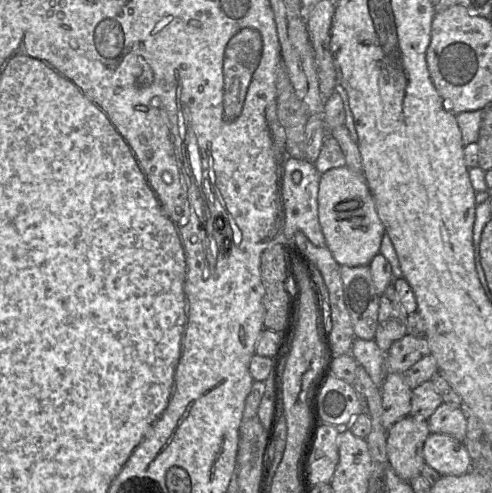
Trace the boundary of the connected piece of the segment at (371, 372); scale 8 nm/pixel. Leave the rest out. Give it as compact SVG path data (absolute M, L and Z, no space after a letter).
M355 338L350 353L364 367L373 383L381 387L386 377L386 353L378 347L375 340Z

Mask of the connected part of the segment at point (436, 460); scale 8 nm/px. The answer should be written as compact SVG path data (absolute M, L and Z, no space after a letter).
M431 433L424 443L423 456L425 463L442 476L461 476L472 468L464 444L445 434Z

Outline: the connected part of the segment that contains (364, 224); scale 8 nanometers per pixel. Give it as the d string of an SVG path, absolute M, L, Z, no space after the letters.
M343 166L322 174L319 181L318 215L326 245L341 266L369 265L380 253L385 228L362 173Z

